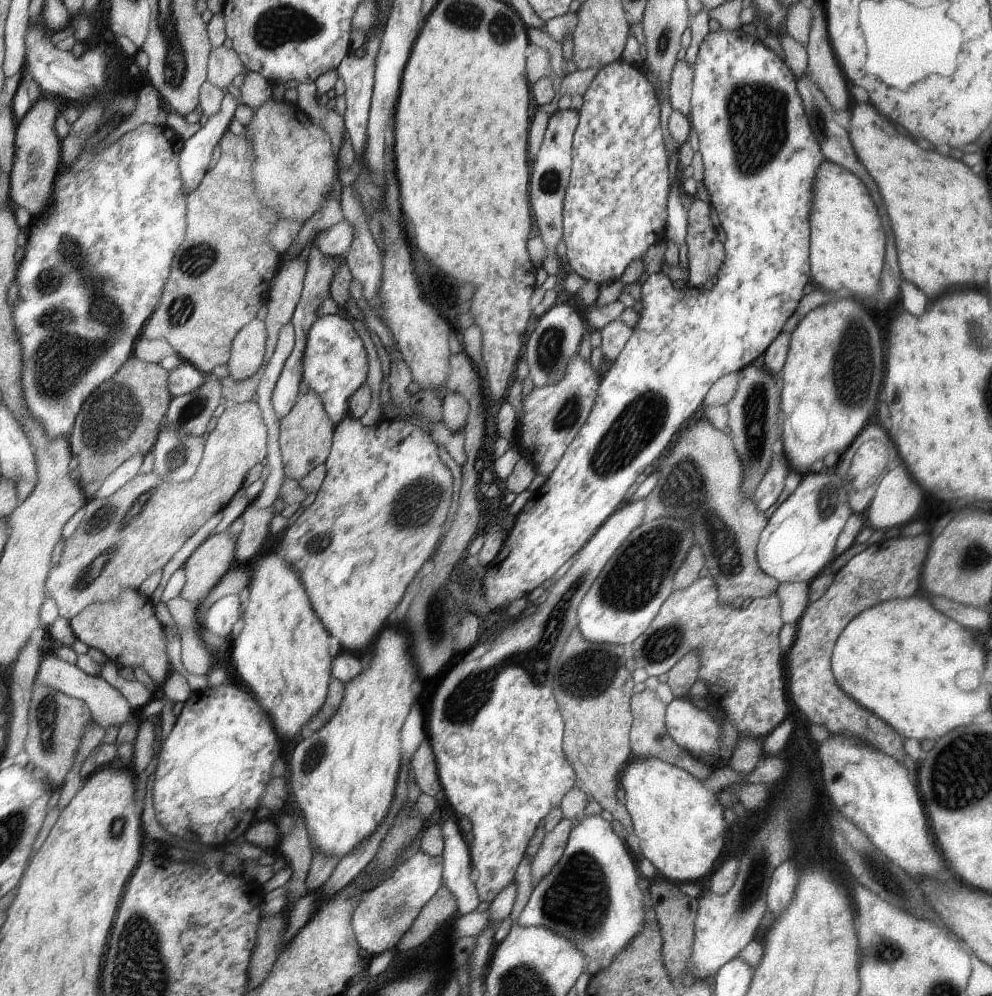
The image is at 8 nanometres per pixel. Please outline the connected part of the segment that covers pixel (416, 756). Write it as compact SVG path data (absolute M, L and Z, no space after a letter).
M425 737L420 743L418 750L414 752L410 767L416 784L420 786L422 793L432 795L437 794L441 787L441 782L438 778L438 768L436 768L436 758L428 738Z

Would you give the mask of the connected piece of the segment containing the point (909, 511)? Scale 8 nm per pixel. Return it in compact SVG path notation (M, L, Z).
M900 463L894 470L884 474L868 510L864 513L866 525L881 534L892 526L908 522L918 510L920 500L922 488L908 474L906 466Z

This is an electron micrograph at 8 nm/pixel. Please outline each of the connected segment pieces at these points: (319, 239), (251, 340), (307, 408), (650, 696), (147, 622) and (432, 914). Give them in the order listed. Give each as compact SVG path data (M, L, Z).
M346 218L314 236L309 246L316 246L321 253L343 257L354 241L354 225Z
M252 320L242 328L237 338L233 340L233 350L228 362L228 372L236 382L242 382L254 376L262 364L265 364L265 348L268 346L268 325L265 321Z
M312 390L301 391L296 404L280 423L279 444L285 478L300 481L314 466L328 459L332 434L334 434L334 422L330 420L329 413L322 404L322 396L314 394Z
M650 689L633 696L634 726L630 730L630 740L633 741L635 758L660 758L678 768L685 769L686 772L693 774L698 780L704 781L714 769L704 761L692 758L685 748L680 748L673 737L669 735L669 729L665 725L667 705L656 698L656 694Z
M126 588L112 602L94 603L71 621L80 640L92 648L100 649L110 658L109 660L119 666L126 666L132 670L144 668L158 688L172 672L170 658L166 651L165 627L156 618L151 599L144 596L140 590Z
M446 885L430 898L428 904L424 904L420 916L412 923L412 926L402 936L402 940L398 942L400 950L410 950L416 948L418 944L422 944L428 936L434 934L434 930L438 930L438 926L442 922L446 922L452 912L458 910L456 906L456 894L452 894Z

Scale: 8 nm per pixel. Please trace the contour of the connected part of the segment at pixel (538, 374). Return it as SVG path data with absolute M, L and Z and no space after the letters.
M556 304L536 319L536 328L526 342L526 364L534 387L552 386L564 378L566 366L576 356L580 340L584 336L584 322L576 310L568 304Z

